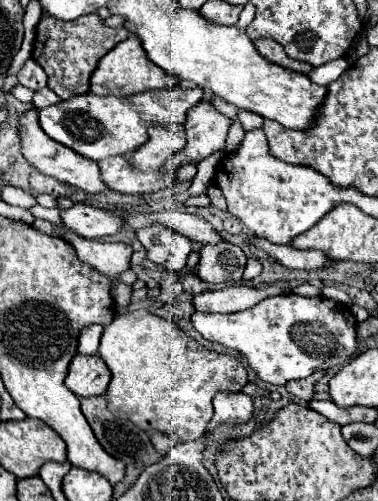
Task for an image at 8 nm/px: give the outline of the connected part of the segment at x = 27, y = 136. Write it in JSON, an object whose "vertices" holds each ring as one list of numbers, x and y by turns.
{"vertices":[[32,110,28,112,28,116,24,116,24,120,20,120,22,126,22,148,24,148,24,158,40,168,40,172,54,176,70,186,76,186,88,194,100,194,100,192,108,192,108,186,104,184,102,176,100,176,100,168,94,160,88,160,84,156,80,156,78,152,72,152,70,148,64,148,62,144,56,144,50,136,44,136,44,130,38,124,38,114]]}

